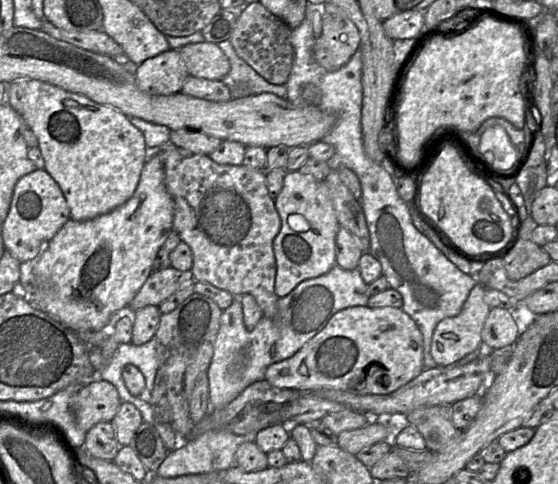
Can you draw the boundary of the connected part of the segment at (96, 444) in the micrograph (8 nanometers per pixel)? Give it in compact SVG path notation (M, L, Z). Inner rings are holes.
M99 422L86 432L84 448L94 457L113 461L121 446L126 446L126 445L120 445L119 442L117 441L115 429L111 422Z

